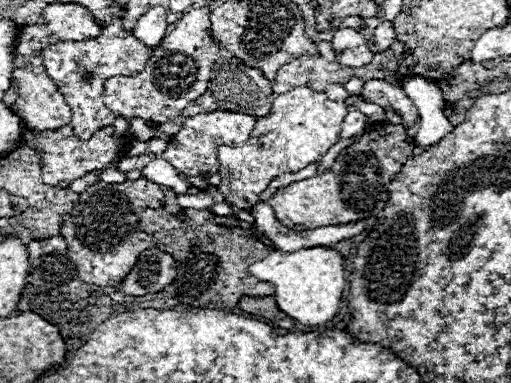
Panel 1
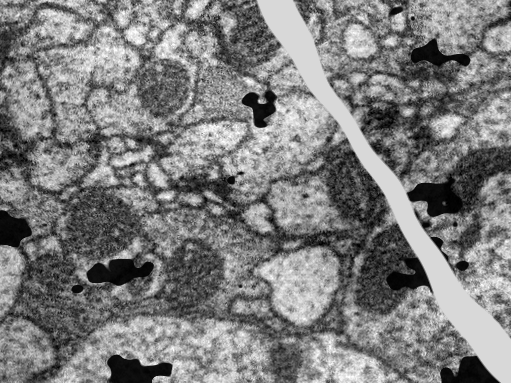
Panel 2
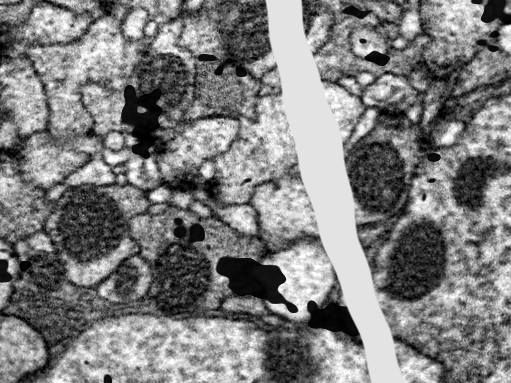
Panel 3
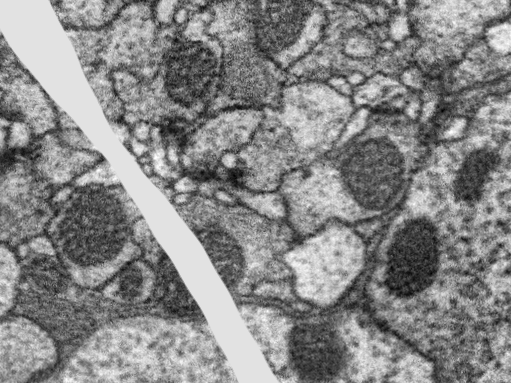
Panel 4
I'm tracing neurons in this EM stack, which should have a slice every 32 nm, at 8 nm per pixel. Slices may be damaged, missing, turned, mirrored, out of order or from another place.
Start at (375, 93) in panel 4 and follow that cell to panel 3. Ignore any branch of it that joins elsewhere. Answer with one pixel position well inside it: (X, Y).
(388, 90)

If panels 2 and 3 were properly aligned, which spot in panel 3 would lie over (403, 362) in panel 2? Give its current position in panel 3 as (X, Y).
(436, 347)

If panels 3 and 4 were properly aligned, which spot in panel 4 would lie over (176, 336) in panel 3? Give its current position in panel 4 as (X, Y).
(184, 336)

